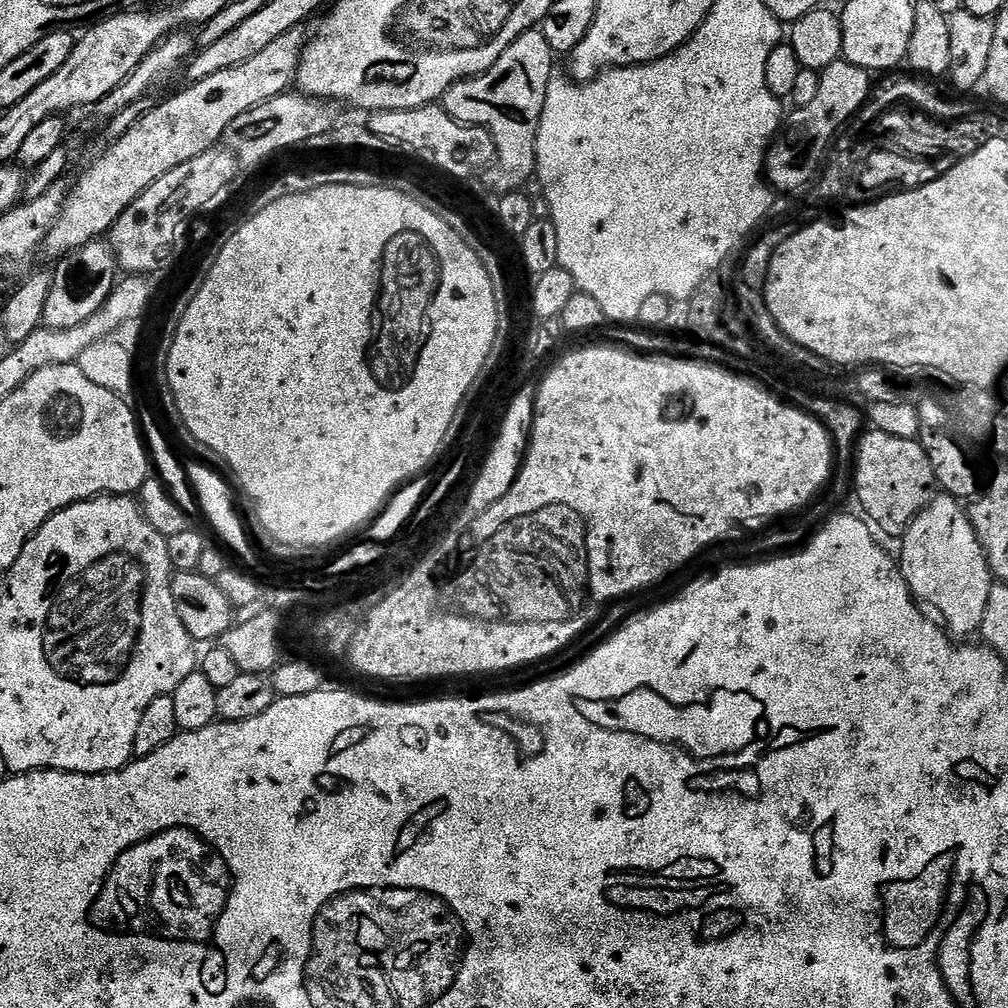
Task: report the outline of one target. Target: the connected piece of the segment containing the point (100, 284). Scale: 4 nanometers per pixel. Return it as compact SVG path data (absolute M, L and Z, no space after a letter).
M103 239L91 240L77 252L69 252L55 261L52 285L46 297L43 327L68 330L82 326L86 318L98 314L108 300L108 295L118 283L118 265L111 243Z

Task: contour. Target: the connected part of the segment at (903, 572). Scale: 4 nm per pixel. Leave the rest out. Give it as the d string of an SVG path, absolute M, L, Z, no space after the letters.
M933 495L928 505L908 524L908 529L899 541L900 560L898 556L900 576L908 584L913 597L921 605L931 609L942 621L943 627L956 638L971 637L968 636L971 632L979 633L980 623L986 614L986 602L990 602L990 590L994 583L992 570L988 567L988 556L984 553L984 547L974 530L972 517L964 507L955 496Z

